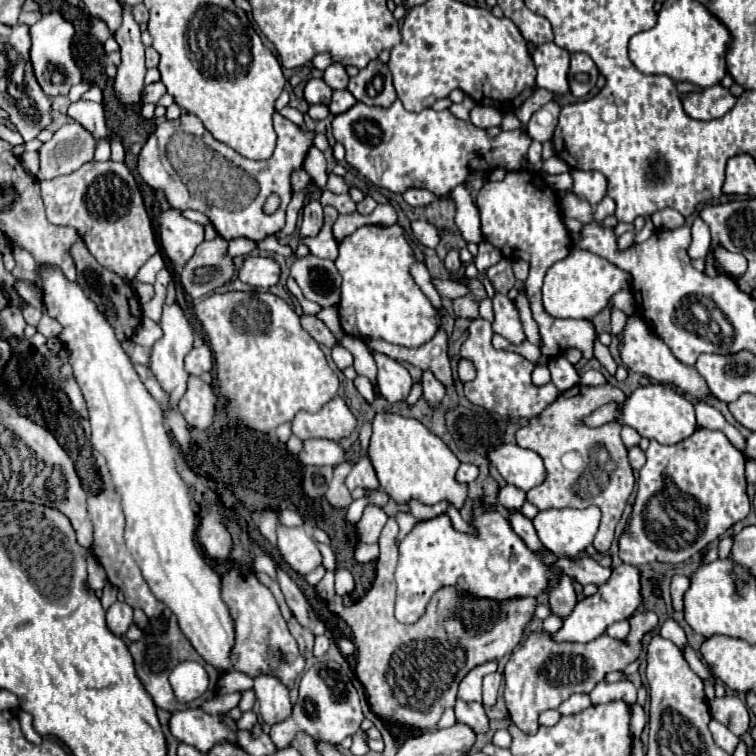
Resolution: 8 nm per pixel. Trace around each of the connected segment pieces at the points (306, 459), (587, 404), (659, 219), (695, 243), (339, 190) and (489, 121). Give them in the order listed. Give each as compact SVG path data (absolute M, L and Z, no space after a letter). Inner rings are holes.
M309 439L305 441L305 447L299 453L299 459L303 465L335 467L347 459L347 449L343 449L339 443L329 439Z
M603 383L599 387L585 387L575 385L567 391L563 391L557 401L553 401L549 407L545 407L537 417L529 419L527 425L523 425L517 433L517 445L535 451L545 461L545 469L549 477L545 479L545 485L539 485L537 489L531 489L525 497L525 491L513 489L513 485L507 485L499 491L497 501L505 509L521 509L521 505L531 501L541 511L545 509L565 509L575 507L583 509L589 505L597 505L603 513L601 527L595 537L595 547L601 553L607 553L613 541L615 527L625 511L627 499L633 491L633 471L627 461L627 447L621 441L621 425L603 425L601 429L589 429L587 425L581 425L581 417L587 417L593 413L593 409L609 403L609 401L623 401L625 393L617 385ZM575 451L579 453L579 469L569 469L563 463L563 457Z
M663 209L663 211L657 211L651 215L653 223L657 229L677 229L681 225L685 225L685 217L675 211L675 209Z
M695 217L693 225L691 225L691 238L688 249L689 257L692 259L705 257L711 243L711 236L709 227L699 217Z
M333 173L328 174L328 181L325 189L335 194L343 194L349 192L349 188L344 178L338 175L333 175Z
M475 105L471 111L471 123L483 129L489 127L497 127L501 125L501 113L493 107L485 107L485 105Z

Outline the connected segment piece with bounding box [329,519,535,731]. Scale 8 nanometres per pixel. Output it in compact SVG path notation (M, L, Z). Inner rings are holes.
M389 519L381 537L379 547L381 555L377 559L377 575L373 581L373 587L367 591L363 599L359 599L355 605L345 607L341 603L341 597L335 595L329 601L329 611L343 617L343 621L353 629L353 641L357 645L357 677L363 683L365 691L369 691L369 705L371 709L383 717L391 719L403 725L411 725L417 729L437 729L437 721L441 719L443 711L447 707L455 707L457 699L457 687L461 679L477 665L487 661L497 661L503 655L511 653L513 647L521 641L525 625L531 621L535 611L535 599L533 597L513 597L505 601L495 599L483 599L473 597L469 593L463 593L457 587L441 587L429 601L425 613L419 617L419 621L405 625L399 623L393 615L395 605L395 567L399 561L399 525L395 519Z

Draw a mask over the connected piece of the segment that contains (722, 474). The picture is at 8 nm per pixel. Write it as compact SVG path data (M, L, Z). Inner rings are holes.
M697 429L691 437L675 443L661 445L657 441L649 443L645 451L647 463L639 471L639 489L631 511L631 523L619 537L619 557L629 565L643 563L685 563L693 555L697 555L711 541L719 539L731 525L743 521L749 515L751 503L747 497L747 481L745 481L745 457L743 453L731 445L731 441L721 431ZM681 495L685 495L693 505L681 505Z

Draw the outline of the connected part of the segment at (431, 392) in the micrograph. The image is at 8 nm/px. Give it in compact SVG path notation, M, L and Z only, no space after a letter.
M423 371L421 385L423 385L423 397L431 403L431 407L437 407L445 395L445 385L431 371Z

